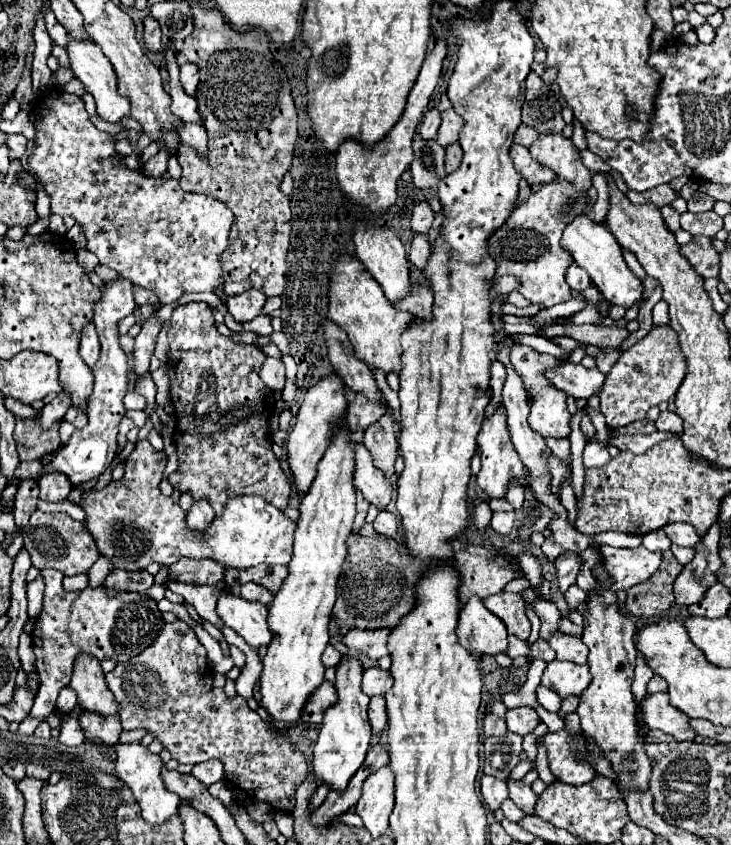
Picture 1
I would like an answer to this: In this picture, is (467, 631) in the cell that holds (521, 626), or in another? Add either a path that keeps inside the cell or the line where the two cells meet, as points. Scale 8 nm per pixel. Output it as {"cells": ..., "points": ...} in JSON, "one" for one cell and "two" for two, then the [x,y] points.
{"cells":"two","points":[[482,599],[483,604],[493,614],[495,614],[495,616],[498,616],[505,623],[505,626],[508,630],[508,635]]}

